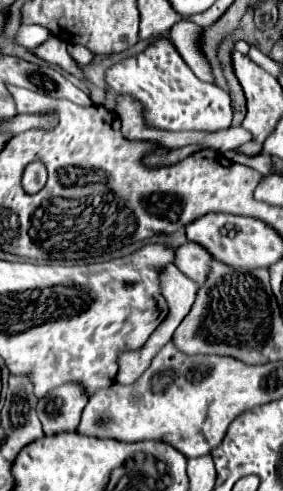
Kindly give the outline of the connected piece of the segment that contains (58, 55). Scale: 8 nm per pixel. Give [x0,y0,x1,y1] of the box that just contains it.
[35,36,83,78]

